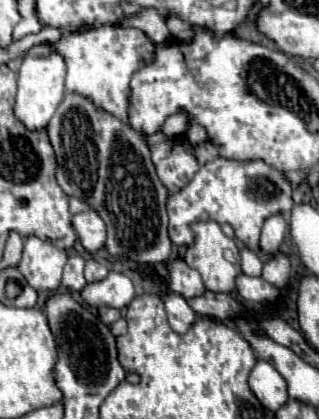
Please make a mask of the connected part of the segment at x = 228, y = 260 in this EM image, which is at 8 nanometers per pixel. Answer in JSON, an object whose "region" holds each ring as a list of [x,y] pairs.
{"region":[[[198,222],[194,224],[194,242],[192,246],[186,248],[184,260],[190,268],[198,270],[204,286],[212,292],[232,292],[234,290],[234,278],[238,274],[242,274],[240,270],[240,254],[238,254],[238,246],[232,238],[228,238],[218,222]]]}

